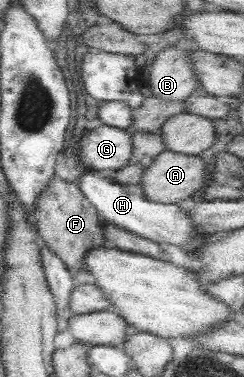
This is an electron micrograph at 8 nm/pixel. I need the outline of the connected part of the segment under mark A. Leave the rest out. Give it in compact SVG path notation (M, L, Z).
M164 150L157 154L146 168L129 162L119 168L111 180L120 185L140 184L142 195L148 202L175 204L188 199L196 190L201 188L204 184L204 169L204 163L198 155L186 155Z

